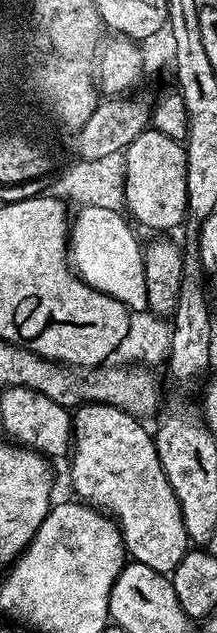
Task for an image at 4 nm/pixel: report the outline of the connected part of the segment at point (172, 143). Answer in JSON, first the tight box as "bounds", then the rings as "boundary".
{"bounds":[124,127,189,234],"boundary":[[[146,127],[144,132],[139,133],[135,142],[131,142],[125,148],[125,197],[124,207],[129,208],[128,215],[134,221],[138,220],[145,228],[154,228],[155,233],[165,234],[168,228],[180,229],[187,219],[189,211],[189,199],[187,198],[187,158],[185,146],[180,140],[167,138],[155,127]]]}

